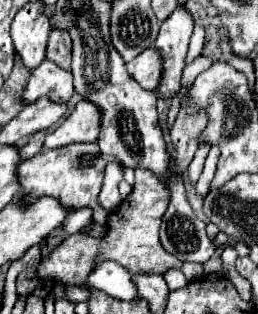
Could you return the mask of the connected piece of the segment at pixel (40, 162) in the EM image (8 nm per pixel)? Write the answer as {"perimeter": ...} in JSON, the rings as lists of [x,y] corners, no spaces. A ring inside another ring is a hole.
{"perimeter":[[[69,144],[57,150],[43,150],[35,154],[33,158],[19,164],[17,174],[21,180],[21,200],[33,202],[37,196],[55,196],[61,200],[61,204],[71,208],[83,208],[89,206],[95,210],[96,222],[105,226],[109,213],[97,204],[97,194],[103,186],[103,172],[105,172],[105,158],[101,152],[95,150],[95,144]]]}

